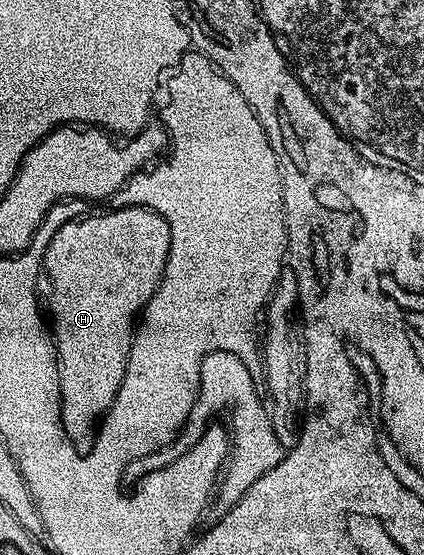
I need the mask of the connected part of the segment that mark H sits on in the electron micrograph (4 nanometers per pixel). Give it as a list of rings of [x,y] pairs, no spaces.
[[[118,206],[115,212],[102,212],[99,216],[94,217],[89,216],[89,214],[83,215],[75,221],[74,226],[65,226],[58,231],[46,248],[44,276],[45,279],[50,279],[50,308],[48,304],[48,316],[52,321],[52,331],[60,332],[60,338],[54,338],[54,345],[58,348],[58,356],[64,356],[66,368],[68,368],[68,388],[60,388],[60,394],[62,395],[62,425],[66,431],[66,437],[69,438],[70,444],[74,447],[75,453],[89,454],[95,451],[96,445],[99,443],[100,436],[88,436],[88,416],[90,416],[92,408],[96,408],[94,400],[106,400],[106,370],[110,370],[112,376],[114,376],[114,372],[126,370],[128,354],[134,341],[134,329],[140,319],[134,313],[134,308],[143,310],[146,307],[146,303],[152,298],[154,291],[157,290],[160,278],[164,274],[164,266],[166,265],[169,249],[170,231],[168,230],[168,222],[164,218],[160,218],[160,214],[156,214],[151,208],[137,206]]]

